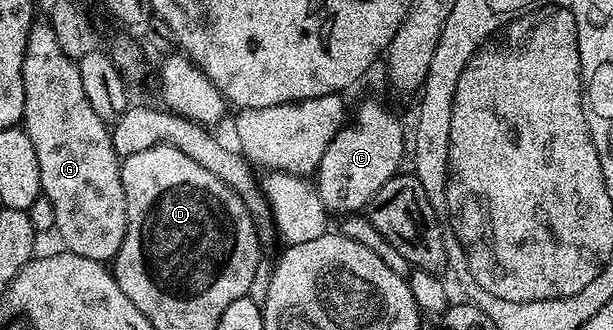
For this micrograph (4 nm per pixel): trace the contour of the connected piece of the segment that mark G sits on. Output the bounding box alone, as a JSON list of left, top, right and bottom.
[21,18,127,263]

